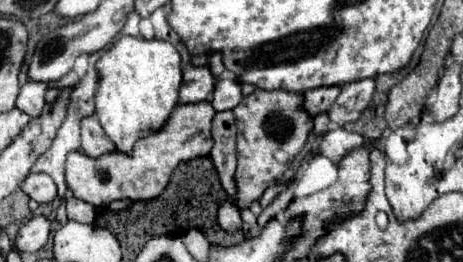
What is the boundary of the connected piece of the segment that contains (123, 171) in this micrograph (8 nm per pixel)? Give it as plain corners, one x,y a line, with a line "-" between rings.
211,102
180,104
171,112
163,130
153,132
151,136
141,138
135,144
135,154
131,158
121,152
111,152
101,158
89,158
81,152
71,152
67,156
67,186
75,198
89,202
91,206
107,206
113,200
121,198
129,200
155,198
165,190
169,176
179,162
211,154
211,148
215,144
211,136
213,118
215,108
211,108

